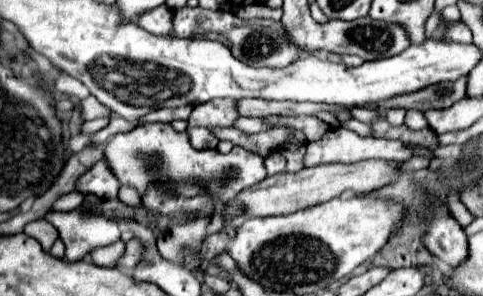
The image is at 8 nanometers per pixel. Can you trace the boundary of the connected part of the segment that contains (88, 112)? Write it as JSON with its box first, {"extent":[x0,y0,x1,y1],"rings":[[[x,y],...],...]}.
{"extent":[82,95,112,121],"rings":[[[94,95],[86,97],[82,103],[82,121],[92,121],[98,117],[110,117],[112,111],[108,111],[102,103],[98,103],[98,99]]]}

